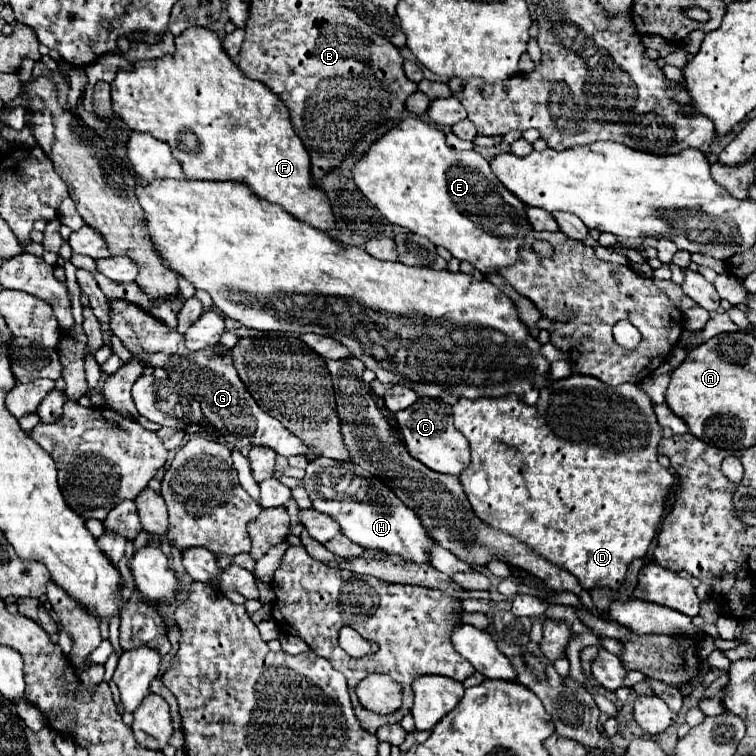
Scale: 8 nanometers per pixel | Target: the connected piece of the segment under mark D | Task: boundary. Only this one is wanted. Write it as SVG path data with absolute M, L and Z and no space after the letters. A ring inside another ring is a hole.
M568 376L562 380L556 380L552 386L560 386L560 388L544 388L544 392L540 392L540 400L536 406L526 406L518 396L504 396L504 400L488 400L488 398L478 398L478 400L468 400L468 398L460 398L454 406L452 406L452 414L454 414L454 426L468 438L470 442L470 450L472 450L472 464L460 474L460 482L464 486L464 492L472 504L474 514L488 526L508 532L510 536L518 538L520 542L528 544L528 548L532 548L538 556L546 558L548 562L568 570L570 574L574 574L578 578L578 582L586 588L610 588L610 590L620 590L620 586L624 584L624 576L628 566L636 560L636 558L644 558L654 536L658 530L658 524L662 520L664 508L666 508L666 496L674 484L674 476L662 468L656 460L656 448L658 442L662 438L662 428L656 422L654 410L652 410L652 400L636 386L636 384L620 384L620 386L608 386L592 376ZM484 444L504 444L498 448L496 456L492 458L490 454L484 456L476 456L476 452L480 452L480 448L484 448Z

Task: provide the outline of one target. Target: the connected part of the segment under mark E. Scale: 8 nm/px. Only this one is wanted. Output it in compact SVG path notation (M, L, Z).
M416 116L404 118L396 128L380 138L352 168L352 176L358 190L380 210L380 214L390 224L398 224L418 236L424 236L434 246L444 246L452 252L454 258L468 260L486 276L500 268L516 264L520 250L524 248L524 238L534 232L526 216L526 204L508 192L496 180L496 176L492 176L486 158L474 150L452 152L446 146L444 132L422 122Z

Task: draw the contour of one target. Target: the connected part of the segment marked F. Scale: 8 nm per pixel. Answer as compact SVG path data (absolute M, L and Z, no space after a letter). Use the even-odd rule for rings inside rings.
M192 26L176 36L174 42L174 54L154 60L138 60L132 70L118 70L112 82L112 108L118 118L134 132L152 134L154 138L168 142L190 180L248 184L258 198L282 206L294 218L320 230L332 230L334 216L330 204L318 188L312 188L310 156L292 128L290 112L282 98L262 82L246 78L224 52L214 30Z

